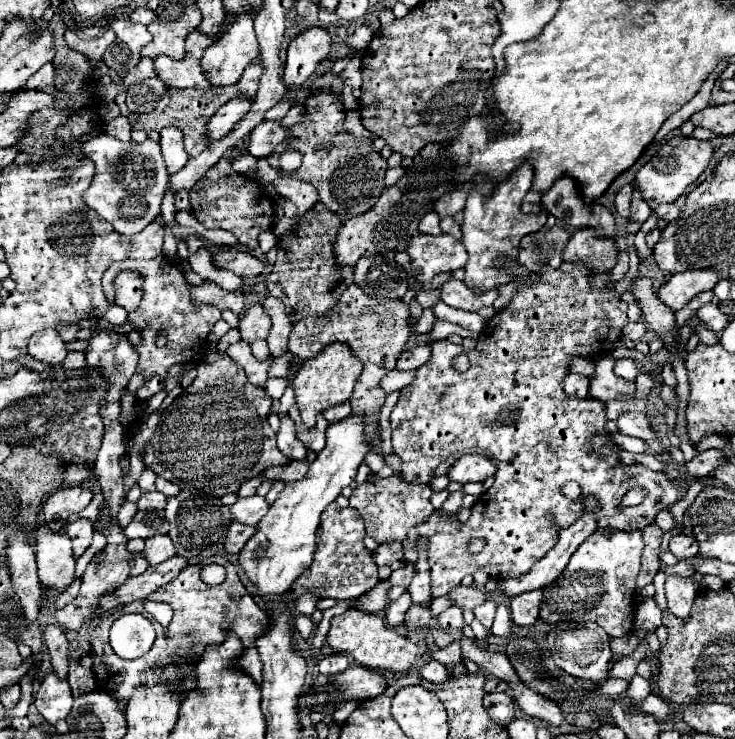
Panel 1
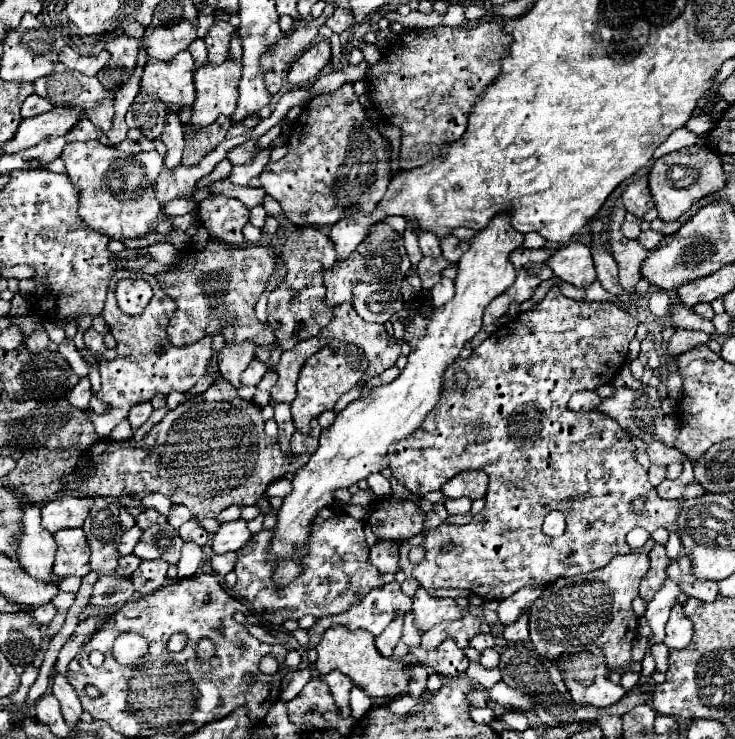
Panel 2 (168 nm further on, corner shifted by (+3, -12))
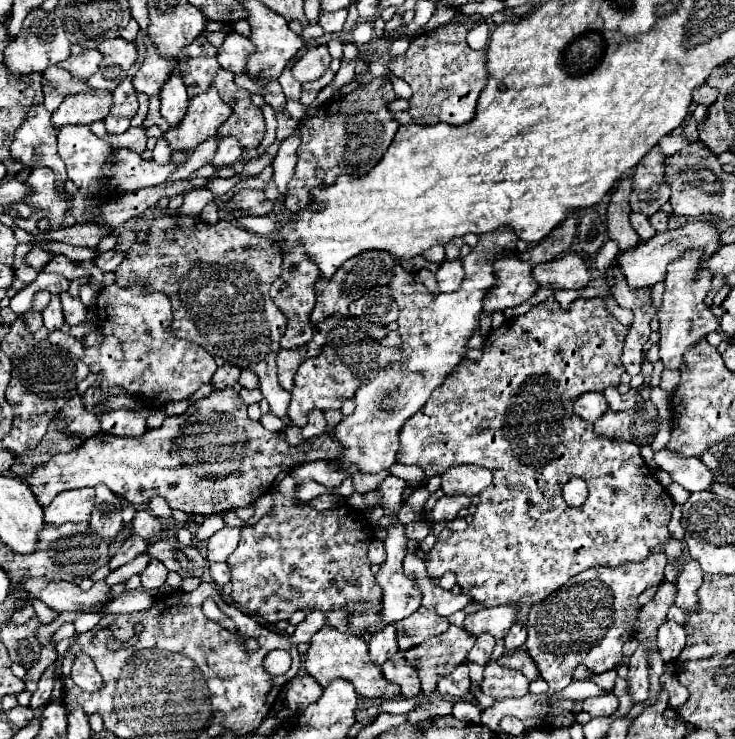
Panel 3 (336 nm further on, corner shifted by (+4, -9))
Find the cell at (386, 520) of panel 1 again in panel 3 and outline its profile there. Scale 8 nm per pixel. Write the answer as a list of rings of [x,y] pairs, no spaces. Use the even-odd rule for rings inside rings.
[[[307,479],[307,481],[303,481],[303,483],[297,485],[295,499],[303,501],[303,503],[309,503],[313,497],[317,497],[317,495],[321,495],[321,493],[327,493],[327,491],[329,491],[327,487],[323,487],[323,485],[319,485],[319,483]]]

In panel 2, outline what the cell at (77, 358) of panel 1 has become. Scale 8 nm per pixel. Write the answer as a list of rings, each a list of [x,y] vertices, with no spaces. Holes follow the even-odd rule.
[[[84,376],[84,378],[80,378],[80,380],[78,380],[78,384],[76,384],[76,386],[70,390],[68,398],[70,398],[70,402],[72,402],[76,408],[86,410],[88,402],[90,402],[90,394],[92,394],[90,380]]]

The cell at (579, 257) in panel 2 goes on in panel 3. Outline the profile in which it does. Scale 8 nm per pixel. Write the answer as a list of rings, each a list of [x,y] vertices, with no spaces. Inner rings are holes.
[[[561,255],[549,263],[533,267],[533,279],[541,287],[555,289],[583,289],[589,283],[589,269],[579,255]]]

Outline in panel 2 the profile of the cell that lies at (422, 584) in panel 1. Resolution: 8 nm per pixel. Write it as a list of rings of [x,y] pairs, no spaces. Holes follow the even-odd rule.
[[[422,586],[418,588],[418,592],[412,598],[412,610],[416,614],[416,628],[420,632],[430,630],[432,626],[436,626],[438,622],[444,622],[444,620],[458,620],[468,612],[468,608],[466,610],[458,608],[452,598],[434,600]]]

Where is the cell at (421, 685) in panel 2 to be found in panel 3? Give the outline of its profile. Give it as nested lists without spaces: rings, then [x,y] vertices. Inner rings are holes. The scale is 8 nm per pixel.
[[[397,653],[395,657],[391,657],[383,667],[383,677],[389,681],[389,683],[395,683],[401,687],[401,695],[403,697],[415,697],[421,693],[421,683],[419,683],[419,677],[415,673],[415,669],[411,669],[407,665],[407,661],[403,659],[401,653]]]

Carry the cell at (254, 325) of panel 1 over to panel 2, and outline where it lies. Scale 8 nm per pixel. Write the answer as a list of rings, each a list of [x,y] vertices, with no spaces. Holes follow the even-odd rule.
[[[248,340],[240,346],[232,346],[232,344],[226,344],[222,348],[222,352],[218,354],[218,366],[220,366],[220,376],[226,378],[230,384],[234,384],[236,388],[242,386],[240,382],[240,376],[242,372],[248,368],[252,356],[254,356],[254,350],[256,350],[256,344],[254,340]]]

